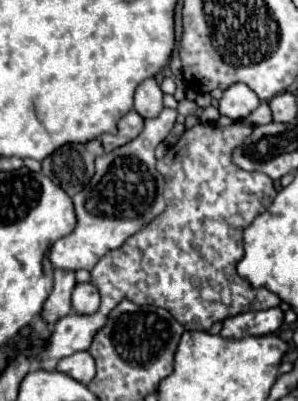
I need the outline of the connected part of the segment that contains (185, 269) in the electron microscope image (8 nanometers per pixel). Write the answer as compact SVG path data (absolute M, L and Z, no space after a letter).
M232 122L230 126L218 124L198 124L182 134L182 138L168 148L166 156L158 160L158 172L166 178L164 198L166 210L158 218L154 218L144 230L128 238L118 250L106 254L92 270L92 282L106 282L106 288L100 288L102 304L94 314L68 314L60 318L54 326L54 334L46 350L42 352L40 366L52 370L60 358L70 356L80 350L88 350L96 332L104 328L108 314L122 302L132 300L134 304L150 304L168 310L186 330L210 330L214 322L222 322L228 316L236 316L248 310L268 310L272 306L280 306L280 298L266 288L254 288L248 280L240 278L236 272L236 264L244 256L242 232L252 224L256 214L268 210L268 206L276 198L276 188L270 176L262 172L246 172L232 162L232 152L240 146L250 134L254 126L244 122Z

